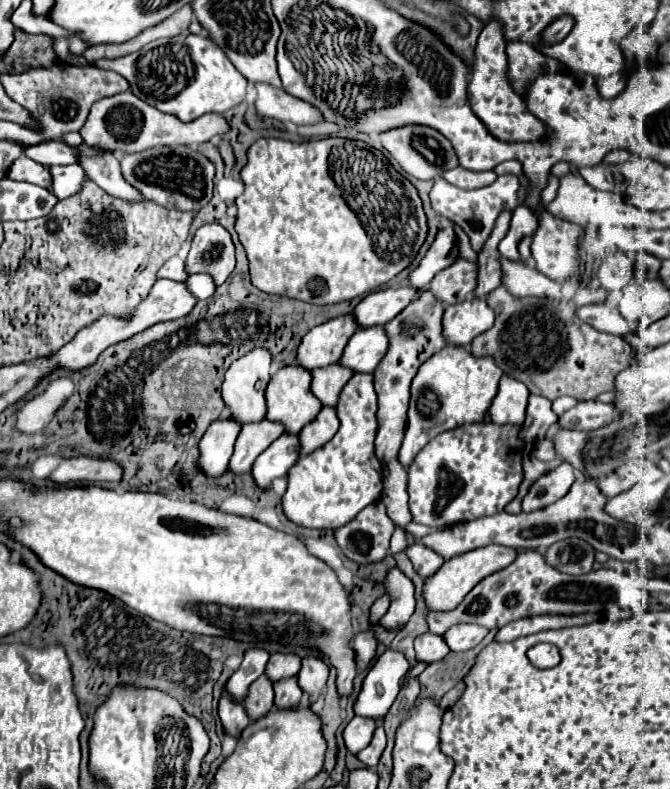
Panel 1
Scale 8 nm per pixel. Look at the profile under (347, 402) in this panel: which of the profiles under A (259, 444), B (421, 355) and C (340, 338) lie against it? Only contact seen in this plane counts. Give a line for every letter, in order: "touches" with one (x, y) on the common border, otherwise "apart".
A: apart
B: touches (375, 436)
C: apart

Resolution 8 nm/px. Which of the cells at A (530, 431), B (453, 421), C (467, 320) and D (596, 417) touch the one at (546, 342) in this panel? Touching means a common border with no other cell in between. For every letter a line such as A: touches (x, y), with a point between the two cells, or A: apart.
A: touches (541, 395)
B: touches (487, 355)
C: touches (492, 324)
D: touches (587, 399)

